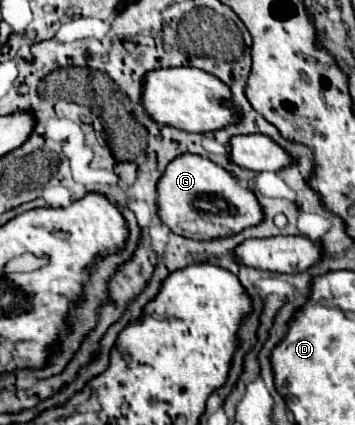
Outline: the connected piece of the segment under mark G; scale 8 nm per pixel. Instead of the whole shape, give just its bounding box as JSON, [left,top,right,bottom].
[158,154,264,240]

